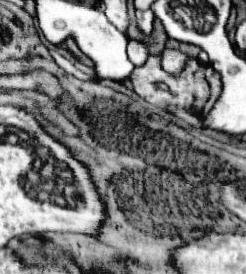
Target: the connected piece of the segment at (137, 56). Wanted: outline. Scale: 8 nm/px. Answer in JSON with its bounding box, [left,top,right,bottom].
[127,40,147,66]

